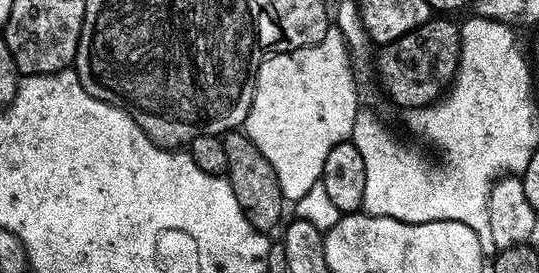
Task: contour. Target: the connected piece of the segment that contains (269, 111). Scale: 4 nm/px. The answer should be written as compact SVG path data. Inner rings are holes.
M329 30L325 38L321 38L321 42L301 50L293 50L293 53L293 56L271 60L263 68L255 105L250 107L243 125L253 146L257 146L257 150L261 150L265 158L269 158L269 166L273 166L273 174L277 174L281 194L287 202L299 201L312 189L314 183L322 181L325 158L329 158L329 150L333 150L333 146L350 141L353 122L361 111L359 92L355 89L351 62L347 58L349 49L342 32Z

